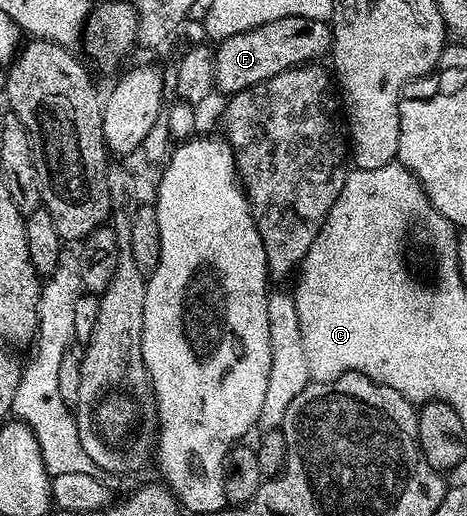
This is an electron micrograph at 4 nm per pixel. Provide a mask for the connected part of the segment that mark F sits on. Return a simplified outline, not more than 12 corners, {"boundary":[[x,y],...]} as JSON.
{"boundary":[[277,19],[223,38],[214,87],[232,96],[332,51],[328,21]]}

